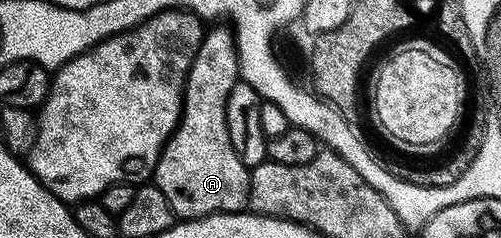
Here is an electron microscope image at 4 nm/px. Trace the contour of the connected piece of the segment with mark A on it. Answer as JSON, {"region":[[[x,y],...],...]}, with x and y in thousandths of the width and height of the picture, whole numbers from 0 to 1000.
{"region":[[[419,122],[411,139],[369,353],[369,466],[361,479],[361,517],[313,676],[309,777],[333,824],[333,857],[341,857],[355,920],[487,899],[497,882],[501,714],[477,672],[477,639],[469,639],[453,538],[453,420],[485,328],[473,210],[477,181],[463,122]]]}

